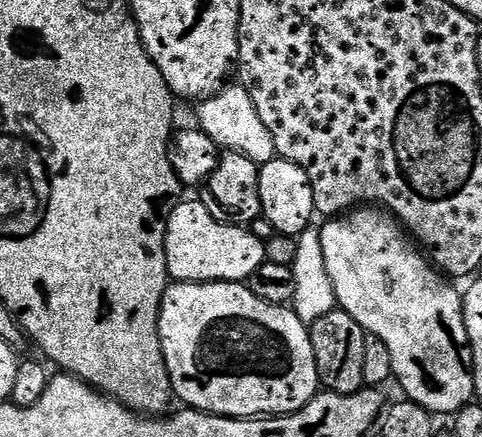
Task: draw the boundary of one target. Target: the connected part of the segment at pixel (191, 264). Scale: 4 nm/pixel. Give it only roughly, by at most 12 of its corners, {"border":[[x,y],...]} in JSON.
{"border":[[203,200],[168,214],[176,283],[247,282],[266,260],[247,228]]}

